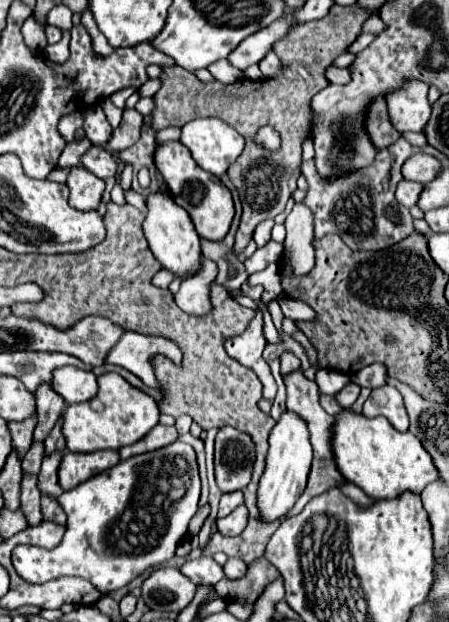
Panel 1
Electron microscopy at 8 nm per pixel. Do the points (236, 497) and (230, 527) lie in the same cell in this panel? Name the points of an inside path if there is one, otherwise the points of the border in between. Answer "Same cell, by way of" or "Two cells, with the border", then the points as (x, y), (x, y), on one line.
Two cells, with the border (218, 519), (224, 518), (225, 516), (232, 514), (233, 510), (237, 509), (237, 506), (240, 506), (244, 503)

